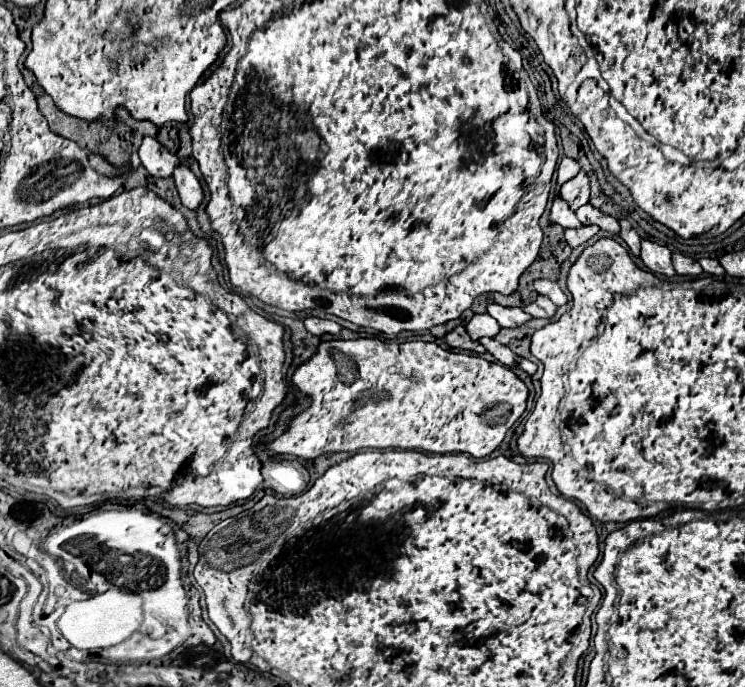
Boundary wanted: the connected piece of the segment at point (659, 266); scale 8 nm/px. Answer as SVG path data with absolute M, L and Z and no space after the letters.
M643 241L641 243L641 261L655 275L665 275L669 279L675 277L675 269L671 265L671 251L663 245Z

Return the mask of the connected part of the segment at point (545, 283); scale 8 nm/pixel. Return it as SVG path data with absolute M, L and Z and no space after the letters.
M539 279L539 281L535 281L533 285L535 285L537 293L541 293L541 295L549 297L549 299L551 299L557 307L567 303L567 295L561 291L561 287L559 287L555 281L549 281L549 279Z

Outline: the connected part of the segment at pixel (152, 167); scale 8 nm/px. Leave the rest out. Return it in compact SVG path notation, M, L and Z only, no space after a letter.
M145 137L139 149L139 157L143 167L153 175L153 177L173 177L173 169L181 165L181 161L165 149L159 141L153 137Z

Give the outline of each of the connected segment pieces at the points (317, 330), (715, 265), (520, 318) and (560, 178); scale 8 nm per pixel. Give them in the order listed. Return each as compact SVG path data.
M307 317L305 319L305 327L309 333L313 335L323 335L323 333L331 333L331 335L339 335L343 331L343 327L335 321L327 321L327 319L319 319L319 317Z
M699 259L699 265L701 265L703 271L709 273L709 275L717 275L717 277L725 275L725 269L721 267L721 263L719 263L717 259Z
M491 303L487 307L487 313L501 325L501 327L519 327L523 325L523 321L529 321L533 317L529 317L523 309L519 307L501 307L497 303Z
M563 157L561 165L559 165L559 171L557 171L557 183L563 185L563 183L571 181L579 171L581 171L581 167L579 167L577 161L573 161L569 157Z

